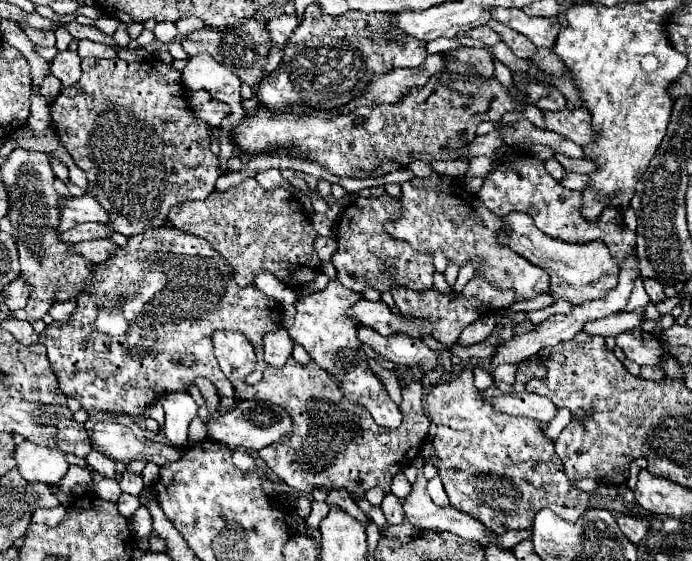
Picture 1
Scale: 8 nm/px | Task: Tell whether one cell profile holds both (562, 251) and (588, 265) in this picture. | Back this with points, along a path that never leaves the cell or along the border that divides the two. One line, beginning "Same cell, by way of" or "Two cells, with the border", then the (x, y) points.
Same cell, by way of (575, 262)

